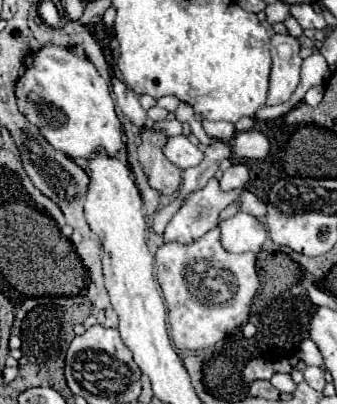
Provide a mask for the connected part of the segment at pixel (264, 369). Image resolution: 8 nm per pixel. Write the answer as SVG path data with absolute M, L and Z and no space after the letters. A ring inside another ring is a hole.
M253 359L247 363L247 367L243 371L245 381L269 380L271 375L273 375L273 367L271 367L271 361L267 361L267 359Z

